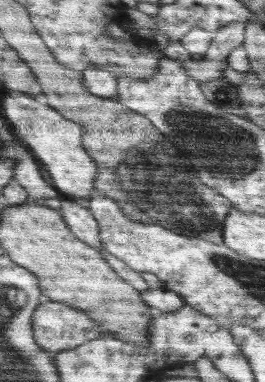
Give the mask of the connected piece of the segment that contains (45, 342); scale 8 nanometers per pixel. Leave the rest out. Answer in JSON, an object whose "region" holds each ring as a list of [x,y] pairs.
{"region":[[[47,302],[39,305],[33,312],[32,329],[36,343],[48,352],[61,352],[61,350],[71,350],[85,344],[90,340],[95,340],[99,336],[103,336],[101,326],[98,322],[93,322],[84,312],[75,308],[69,308],[67,304],[59,304],[59,302]]]}

